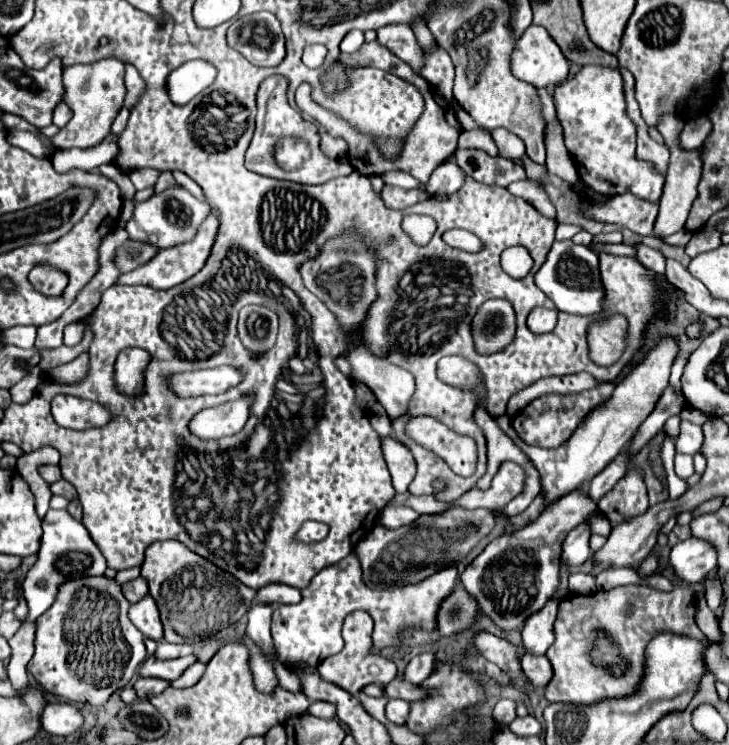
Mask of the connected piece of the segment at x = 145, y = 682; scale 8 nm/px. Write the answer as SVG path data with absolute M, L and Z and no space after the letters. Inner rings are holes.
M139 678L133 688L139 696L139 700L147 700L149 696L155 696L157 692L163 692L169 686L169 682L159 680L159 678Z

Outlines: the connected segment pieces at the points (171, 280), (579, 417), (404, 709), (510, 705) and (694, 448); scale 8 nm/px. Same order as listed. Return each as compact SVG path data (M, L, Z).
M211 212L207 216L205 224L201 226L201 232L197 234L197 240L193 240L189 244L179 244L179 248L167 248L165 252L157 252L143 266L123 274L117 284L145 284L145 286L151 286L151 288L157 288L157 290L167 290L167 288L173 288L173 286L189 280L191 276L195 276L205 266L205 262L211 254L211 248L215 244L217 232L219 232L219 216L217 216L217 212Z
M601 384L593 390L585 390L585 392L579 392L579 394L569 394L569 396L545 394L541 398L535 398L533 402L529 402L521 412L517 412L515 418L511 418L511 426L517 432L517 436L529 446L557 448L565 442L565 438L569 438L573 434L573 430L583 422L583 418L593 408L597 408L599 404L609 400L611 394L613 394L611 384Z
M391 700L385 708L385 716L389 722L397 724L397 726L405 726L407 716L409 716L409 702L405 700Z
M499 700L493 710L493 718L501 724L509 724L515 718L515 702L513 700Z
M681 420L679 436L677 436L677 444L675 444L677 452L683 452L683 454L691 454L693 456L693 454L699 452L701 440L703 440L701 426Z

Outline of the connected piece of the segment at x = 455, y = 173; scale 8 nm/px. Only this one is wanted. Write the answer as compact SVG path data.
M451 160L451 162L441 164L433 172L433 176L431 176L429 184L425 186L425 190L427 190L429 196L441 196L441 194L447 196L447 194L457 192L463 184L465 184L465 172Z

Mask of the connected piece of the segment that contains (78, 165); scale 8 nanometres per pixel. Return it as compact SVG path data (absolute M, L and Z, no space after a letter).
M111 134L109 138L105 138L101 142L101 146L97 148L87 148L87 150L79 150L79 148L71 148L71 150L57 150L53 154L53 166L57 172L69 172L69 170L97 170L101 164L109 164L113 154L117 154L117 146L115 144L115 134Z

